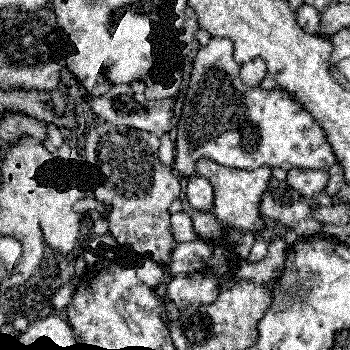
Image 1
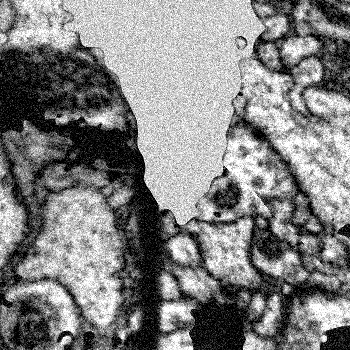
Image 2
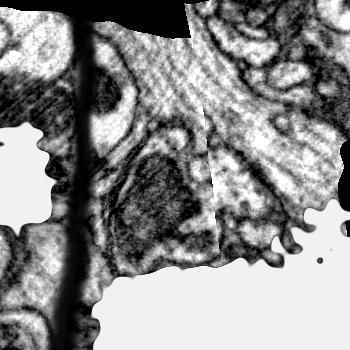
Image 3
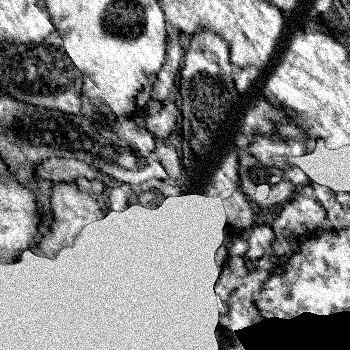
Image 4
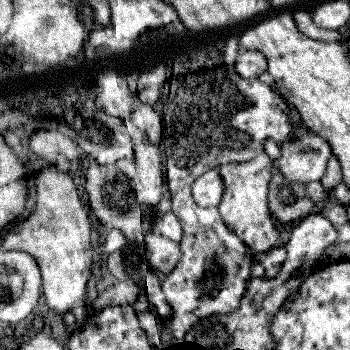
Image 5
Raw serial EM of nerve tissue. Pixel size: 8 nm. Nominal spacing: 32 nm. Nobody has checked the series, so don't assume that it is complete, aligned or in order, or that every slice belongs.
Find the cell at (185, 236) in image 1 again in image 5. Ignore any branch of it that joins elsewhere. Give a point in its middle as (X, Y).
(168, 226)

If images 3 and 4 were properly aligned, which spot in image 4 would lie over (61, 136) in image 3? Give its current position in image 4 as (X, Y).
(68, 93)

